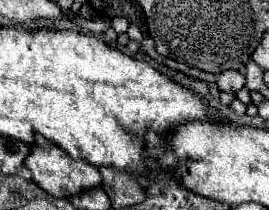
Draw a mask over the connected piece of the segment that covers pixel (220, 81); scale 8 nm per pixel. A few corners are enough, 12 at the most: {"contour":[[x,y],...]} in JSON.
{"contour":[[223,71],[217,87],[225,93],[237,93],[245,85],[239,71]]}

